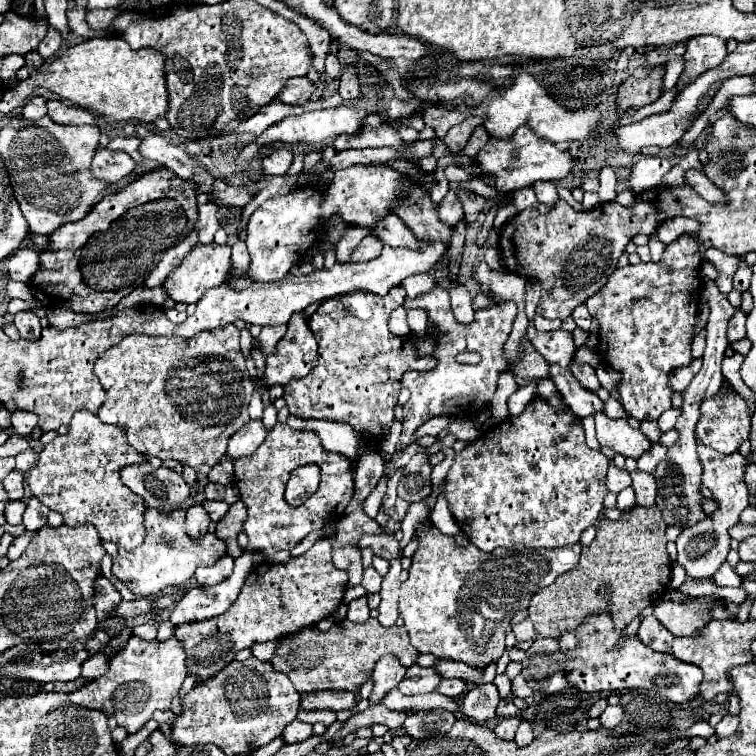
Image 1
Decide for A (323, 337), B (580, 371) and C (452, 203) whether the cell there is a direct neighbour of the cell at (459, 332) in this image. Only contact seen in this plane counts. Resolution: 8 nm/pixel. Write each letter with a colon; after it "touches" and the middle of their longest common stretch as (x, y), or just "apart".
A: touches (419, 370)
B: apart
C: apart

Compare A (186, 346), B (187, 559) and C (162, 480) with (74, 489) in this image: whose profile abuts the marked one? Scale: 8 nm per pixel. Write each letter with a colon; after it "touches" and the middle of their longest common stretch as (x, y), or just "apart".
A: touches (125, 434)
B: touches (143, 535)
C: touches (129, 487)

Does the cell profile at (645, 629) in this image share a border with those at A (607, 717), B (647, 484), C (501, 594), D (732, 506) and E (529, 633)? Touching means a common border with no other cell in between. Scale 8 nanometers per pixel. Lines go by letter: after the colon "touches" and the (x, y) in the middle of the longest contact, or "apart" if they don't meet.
A: apart
B: apart
C: apart
D: apart
E: apart

